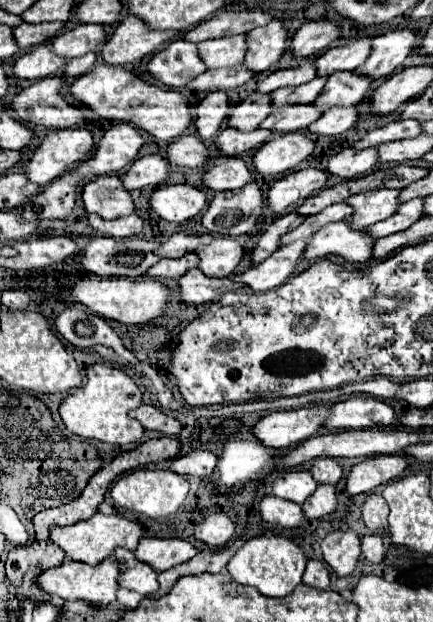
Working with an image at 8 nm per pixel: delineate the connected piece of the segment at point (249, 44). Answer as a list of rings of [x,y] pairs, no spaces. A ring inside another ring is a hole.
[[[272,20],[266,26],[254,28],[246,34],[246,56],[244,56],[244,68],[262,74],[266,72],[284,52],[290,44],[290,38],[286,36],[284,22]]]

